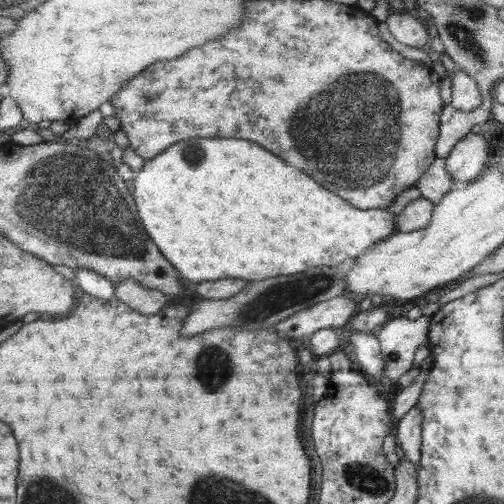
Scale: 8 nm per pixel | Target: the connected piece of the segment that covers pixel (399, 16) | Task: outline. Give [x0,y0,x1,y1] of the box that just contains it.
[385,12,430,49]

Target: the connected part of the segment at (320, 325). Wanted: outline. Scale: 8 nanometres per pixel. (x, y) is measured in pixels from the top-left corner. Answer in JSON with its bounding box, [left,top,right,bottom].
[276,294,359,341]

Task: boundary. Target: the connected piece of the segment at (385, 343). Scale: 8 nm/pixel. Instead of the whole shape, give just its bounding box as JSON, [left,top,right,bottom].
[375,315,431,380]

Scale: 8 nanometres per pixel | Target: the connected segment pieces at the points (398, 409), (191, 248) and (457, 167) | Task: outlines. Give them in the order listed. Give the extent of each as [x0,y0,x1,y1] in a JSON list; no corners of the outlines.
[[389,352,433,434],[132,138,397,284],[445,133,493,185]]

